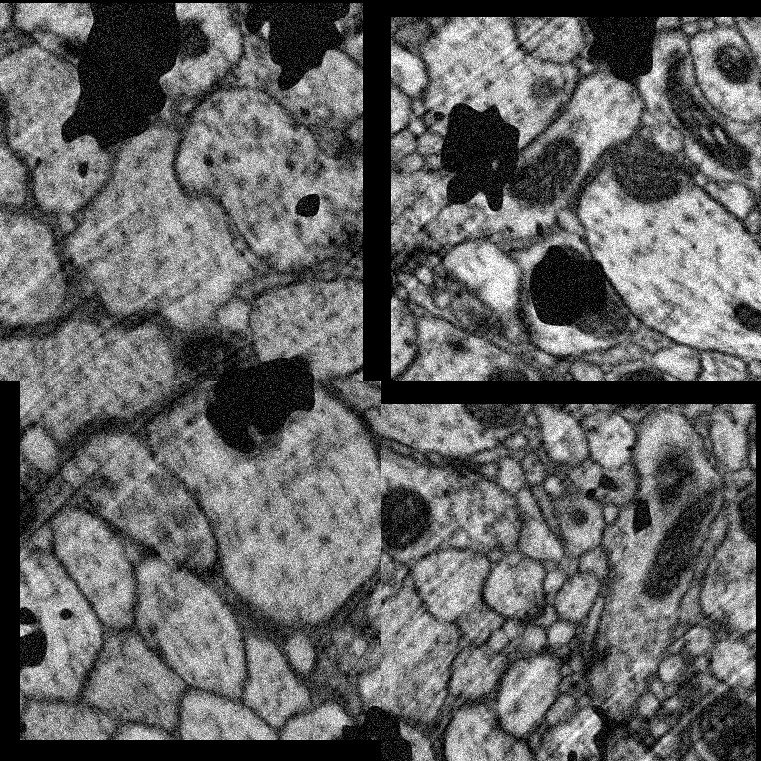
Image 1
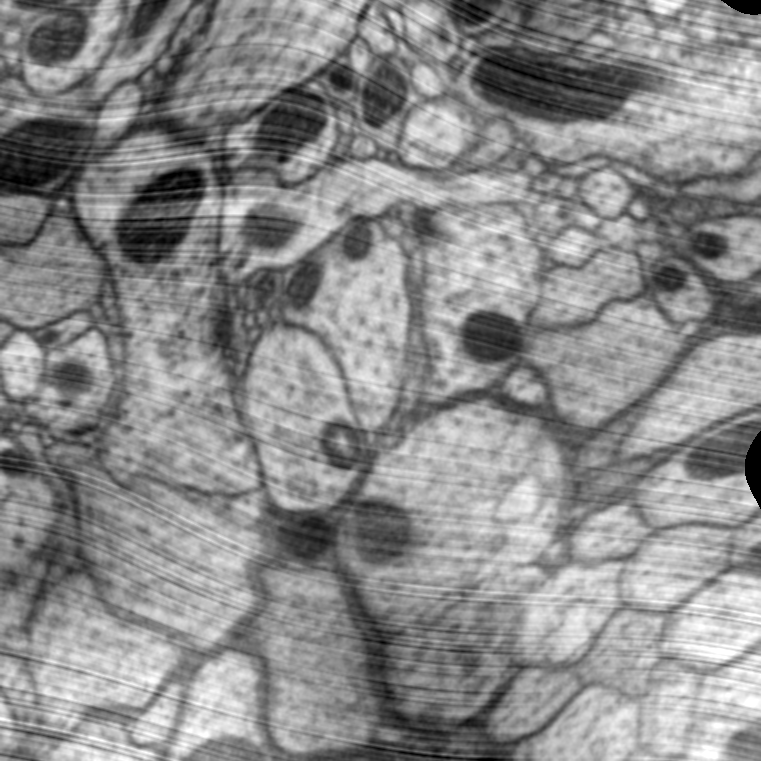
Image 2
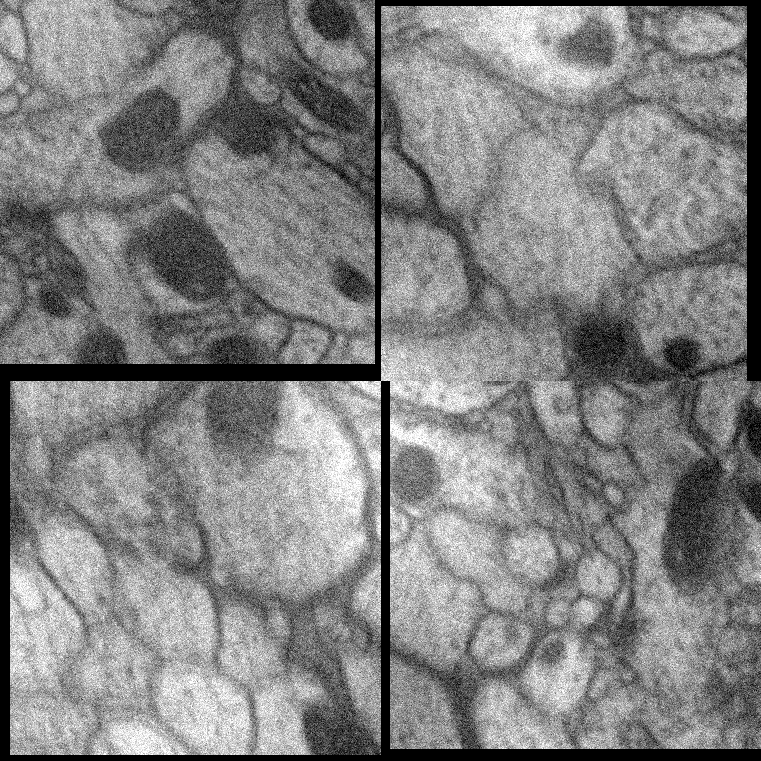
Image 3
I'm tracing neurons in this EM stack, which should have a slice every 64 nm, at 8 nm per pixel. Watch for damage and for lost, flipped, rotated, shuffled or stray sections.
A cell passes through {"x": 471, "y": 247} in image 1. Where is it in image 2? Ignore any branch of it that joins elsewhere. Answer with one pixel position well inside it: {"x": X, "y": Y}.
{"x": 255, "y": 226}

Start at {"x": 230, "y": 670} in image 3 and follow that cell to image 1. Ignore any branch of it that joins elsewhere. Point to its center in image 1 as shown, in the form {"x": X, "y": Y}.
{"x": 273, "y": 689}

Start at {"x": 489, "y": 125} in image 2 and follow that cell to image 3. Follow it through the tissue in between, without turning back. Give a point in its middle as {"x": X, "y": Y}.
{"x": 614, "y": 465}

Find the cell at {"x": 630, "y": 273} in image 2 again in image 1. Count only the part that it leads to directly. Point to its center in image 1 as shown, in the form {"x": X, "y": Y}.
{"x": 453, "y": 584}

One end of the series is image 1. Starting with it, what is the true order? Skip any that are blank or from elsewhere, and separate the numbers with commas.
1, 3, 2

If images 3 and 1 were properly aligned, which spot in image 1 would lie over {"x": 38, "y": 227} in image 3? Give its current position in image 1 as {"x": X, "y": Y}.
{"x": 436, "y": 269}

